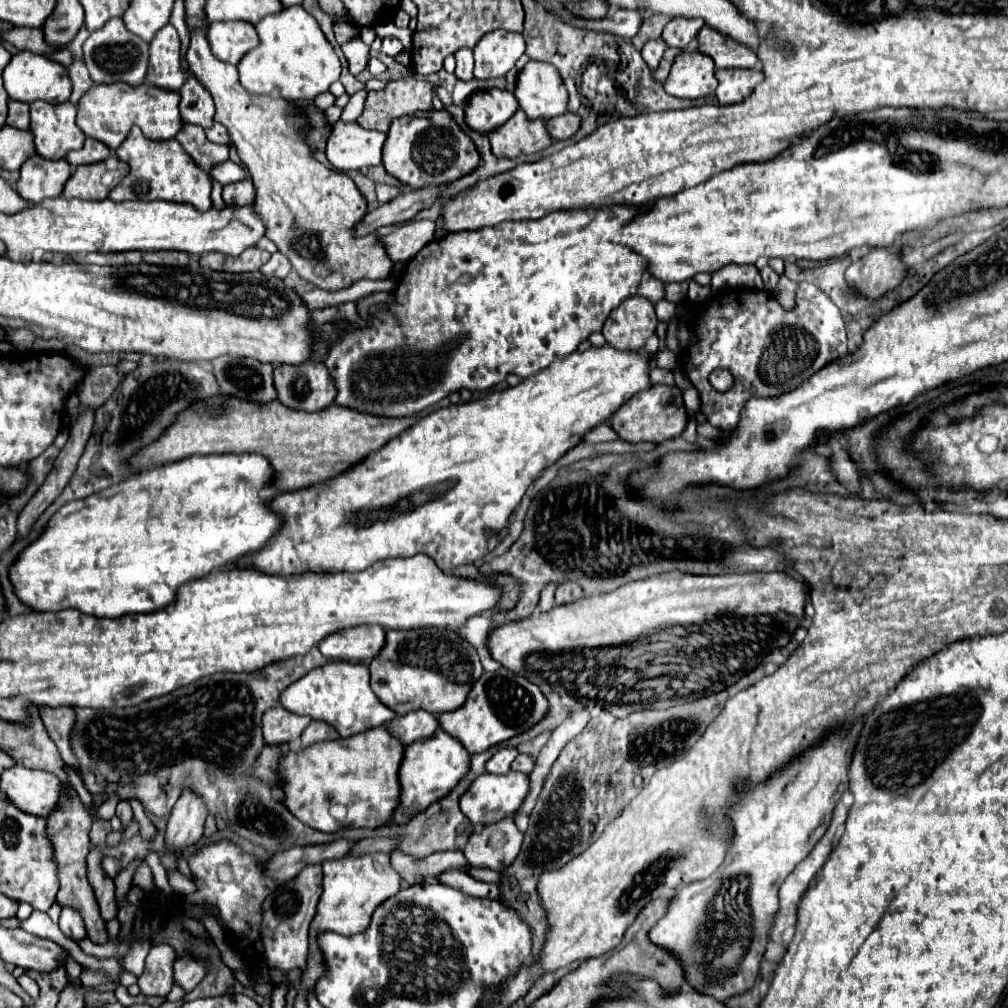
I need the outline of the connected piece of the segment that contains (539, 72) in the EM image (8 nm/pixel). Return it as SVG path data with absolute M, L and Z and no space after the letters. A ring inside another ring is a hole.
M529 60L517 76L515 98L527 118L549 120L567 110L567 90L555 66Z

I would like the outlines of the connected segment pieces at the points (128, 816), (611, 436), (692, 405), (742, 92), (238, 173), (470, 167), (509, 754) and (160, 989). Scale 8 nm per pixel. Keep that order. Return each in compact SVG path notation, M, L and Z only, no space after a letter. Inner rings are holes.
M121 800L117 804L117 816L119 816L119 820L121 820L123 826L129 826L133 822L133 812L131 812L131 806L129 806L127 800Z
M603 422L597 428L593 428L591 432L587 432L585 440L589 440L589 442L613 442L613 440L617 440L617 434L611 432L609 422Z
M689 388L683 392L683 398L685 398L685 406L691 414L697 414L701 410L701 402L699 402L699 394L695 388Z
M747 68L747 70L717 70L715 72L719 86L717 86L717 98L721 104L735 104L735 102L743 102L743 98L747 98L747 94L751 94L751 90L755 90L755 86L759 82L763 82L763 72L757 68Z
M227 160L227 162L219 164L219 166L215 166L215 168L211 170L211 174L213 174L213 178L219 180L221 184L239 182L239 180L243 180L243 178L247 176L245 170L243 170L243 166L235 164L235 162L231 162L231 160Z
M429 110L427 114L409 114L391 122L383 148L385 170L411 188L439 186L459 180L479 166L479 152L455 118L443 110Z
M501 748L489 762L487 762L487 772L491 774L507 774L511 770L511 762L517 758L515 748Z
M153 944L147 960L145 972L139 976L139 988L147 996L167 996L173 986L173 962L175 948L167 944Z

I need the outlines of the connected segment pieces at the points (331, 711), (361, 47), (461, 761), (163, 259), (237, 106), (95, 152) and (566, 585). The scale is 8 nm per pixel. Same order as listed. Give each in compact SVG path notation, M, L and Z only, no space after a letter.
M329 662L319 670L311 670L311 674L305 674L303 678L299 678L299 682L293 682L287 690L283 690L281 704L293 714L309 716L313 720L335 726L341 736L359 734L361 730L369 730L397 718L397 714L381 704L379 698L373 694L369 686L369 676L371 674L365 664Z
M361 38L351 40L351 42L343 44L341 48L343 48L343 54L345 54L347 62L349 62L349 72L353 76L357 76L359 72L363 72L367 68L367 62L369 62L369 46L365 46Z
M443 730L435 732L431 738L407 746L399 770L399 782L403 788L401 806L399 810L395 810L393 822L399 826L407 824L407 818L411 818L415 810L425 810L427 806L431 806L431 802L435 802L435 798L443 798L443 794L449 794L459 784L459 778L467 774L469 768L471 768L471 754L467 754L467 750L463 750L463 746L455 742L455 738L443 734Z
M159 250L159 252L143 254L143 260L147 264L157 264L157 266L187 266L189 254L183 254L177 250Z
M205 28L191 32L187 64L189 70L201 80L201 84L211 92L217 108L215 120L223 122L223 126L229 130L231 142L237 148L243 166L251 174L251 180L257 190L255 212L261 216L261 220L267 226L267 238L273 240L279 252L291 260L297 274L307 282L313 282L317 288L329 292L349 288L355 280L363 280L363 278L385 280L393 270L393 262L391 258L387 258L383 246L379 246L377 232L371 232L367 236L355 234L355 226L367 214L365 198L361 196L355 182L345 172L335 172L313 158L313 152L303 142L299 128L295 128L297 122L291 122L291 118L287 116L291 110L291 102L283 102L283 98L273 98L273 96L255 98L255 94L247 94L247 90L243 90L239 82L237 68L233 64L217 60L211 54L209 42L205 38Z
M87 138L81 150L73 150L71 154L67 154L67 162L73 166L79 166L79 164L103 162L103 158L109 158L109 156L111 156L111 150L107 150L107 146L103 146L101 142L95 142L93 138Z
M561 582L557 586L557 602L565 604L565 602L573 602L581 598L581 586L577 582Z

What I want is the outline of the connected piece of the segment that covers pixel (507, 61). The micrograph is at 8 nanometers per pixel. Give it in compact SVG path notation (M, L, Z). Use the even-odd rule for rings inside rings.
M493 30L473 48L475 78L497 78L507 74L525 52L525 40L519 32Z

